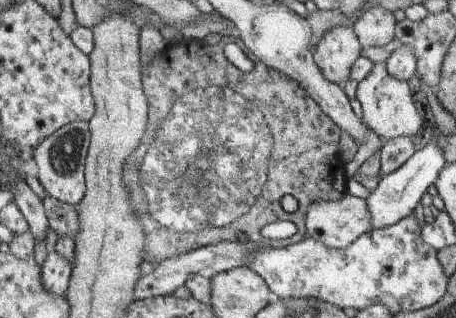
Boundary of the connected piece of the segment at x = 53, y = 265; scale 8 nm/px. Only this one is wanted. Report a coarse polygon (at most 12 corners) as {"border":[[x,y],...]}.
{"border":[[55,250],[43,267],[45,291],[66,296],[72,265]]}

